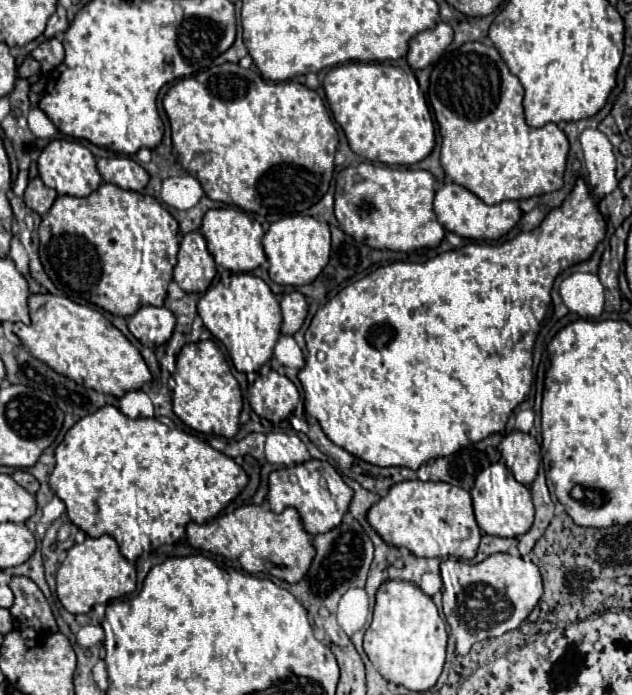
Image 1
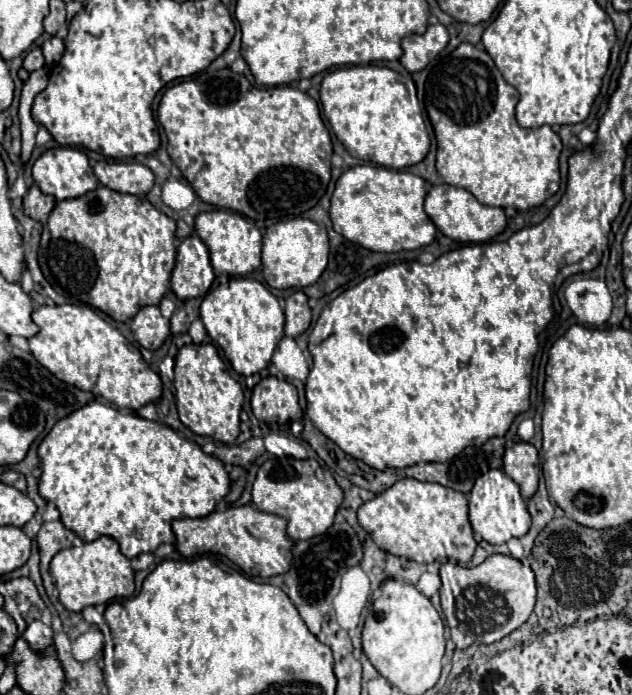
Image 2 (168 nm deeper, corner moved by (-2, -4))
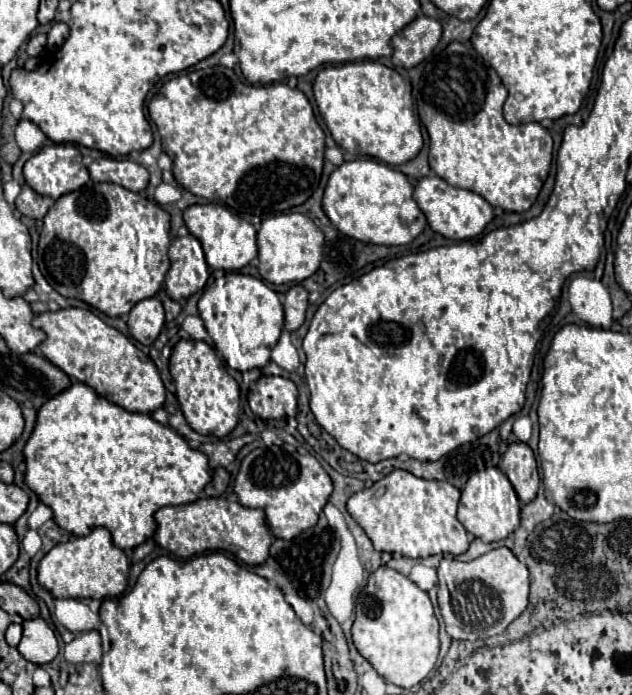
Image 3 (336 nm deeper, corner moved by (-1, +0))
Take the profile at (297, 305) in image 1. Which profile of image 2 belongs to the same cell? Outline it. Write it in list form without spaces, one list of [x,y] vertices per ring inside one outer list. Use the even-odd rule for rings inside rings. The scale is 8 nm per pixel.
[[[302,291],[292,293],[286,299],[284,315],[286,315],[286,337],[298,337],[300,333],[304,333],[312,321],[308,297]]]

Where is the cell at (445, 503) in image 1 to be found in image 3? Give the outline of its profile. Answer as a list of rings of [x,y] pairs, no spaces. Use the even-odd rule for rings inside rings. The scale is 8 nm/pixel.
[[[393,469],[369,489],[355,493],[347,507],[377,551],[401,553],[405,557],[419,559],[439,553],[461,555],[467,551],[469,537],[457,519],[459,497],[459,489],[447,481],[427,481],[409,471]]]

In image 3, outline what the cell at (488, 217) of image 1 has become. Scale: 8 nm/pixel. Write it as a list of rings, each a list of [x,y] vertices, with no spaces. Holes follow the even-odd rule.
[[[437,175],[419,179],[413,189],[413,199],[417,201],[419,209],[425,213],[429,227],[447,239],[455,239],[455,241],[473,239],[493,219],[493,207],[481,195],[467,191],[467,189],[451,187],[447,181],[443,181]]]

